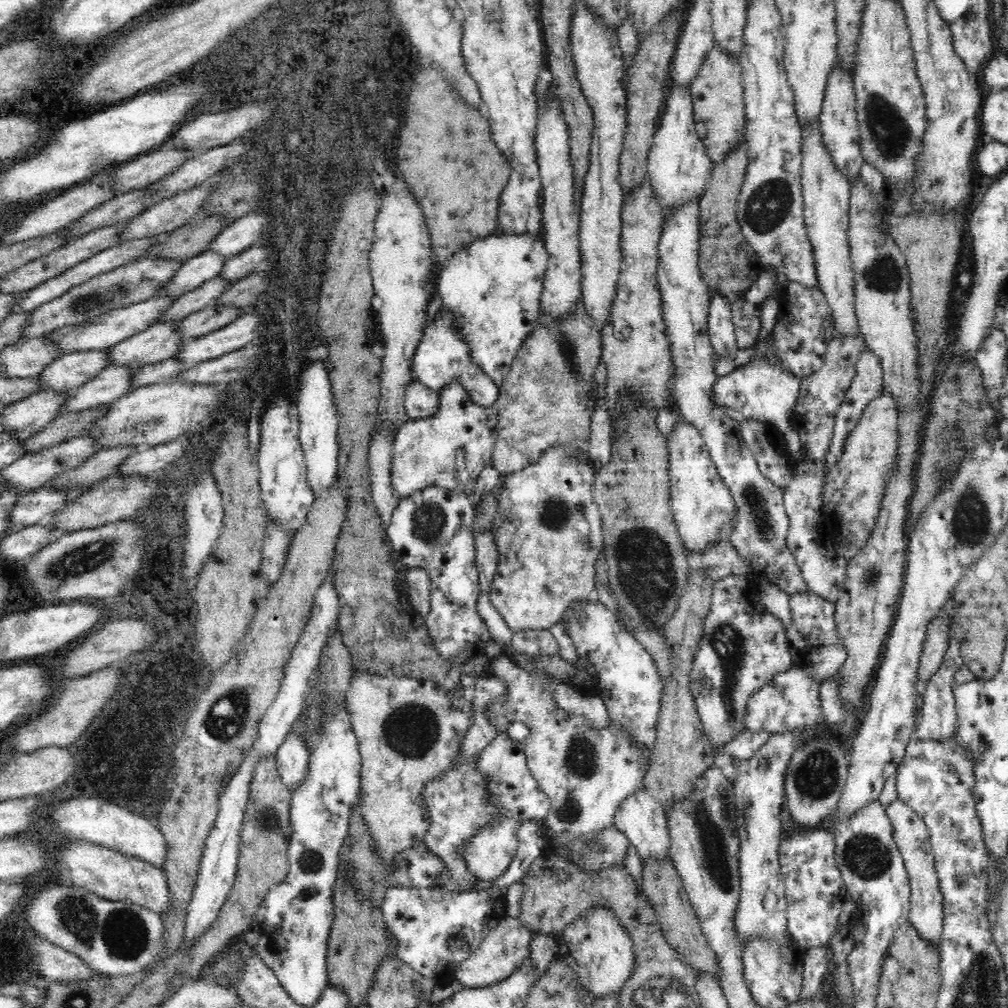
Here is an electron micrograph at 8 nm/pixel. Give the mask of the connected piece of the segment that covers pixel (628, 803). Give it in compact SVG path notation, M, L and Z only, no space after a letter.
M645 787L636 790L634 794L621 802L616 810L613 824L636 847L643 864L650 864L650 860L662 860L662 858L670 857L668 818L658 799L650 796Z

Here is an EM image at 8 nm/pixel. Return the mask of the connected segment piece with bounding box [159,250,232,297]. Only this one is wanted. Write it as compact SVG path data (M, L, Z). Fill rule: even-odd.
M206 250L201 255L185 259L171 281L161 288L160 297L178 297L218 277L223 264L230 257L232 255L222 256Z

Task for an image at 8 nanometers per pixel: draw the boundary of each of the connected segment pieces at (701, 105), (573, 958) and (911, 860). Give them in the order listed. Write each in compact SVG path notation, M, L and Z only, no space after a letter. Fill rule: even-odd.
M715 43L714 48L706 54L700 74L696 74L690 91L696 132L704 143L707 156L714 163L720 162L738 146L742 136L745 136L746 115L741 62Z
M596 906L576 918L561 932L555 935L560 953L578 976L583 989L600 999L619 994L634 971L634 943L618 917L605 906Z
M901 800L893 801L885 810L894 829L893 839L901 851L903 861L905 862L905 869L909 876L911 897L908 921L916 929L916 932L924 942L929 942L933 946L939 946L942 936L942 920L944 918L943 894L939 887L936 861L929 839L930 831L922 817L918 816L910 806L904 804Z

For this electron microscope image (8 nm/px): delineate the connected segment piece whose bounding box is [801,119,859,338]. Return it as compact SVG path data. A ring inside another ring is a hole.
M814 119L801 132L801 185L804 197L804 218L811 242L821 292L826 297L834 323L833 338L855 336L859 324L855 314L855 278L848 239L850 181L833 164L830 152L822 143L820 121Z

